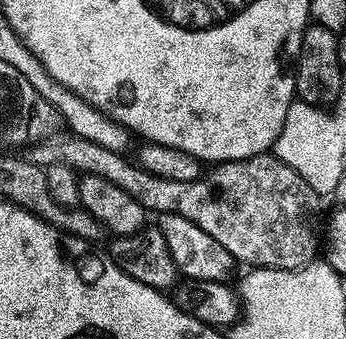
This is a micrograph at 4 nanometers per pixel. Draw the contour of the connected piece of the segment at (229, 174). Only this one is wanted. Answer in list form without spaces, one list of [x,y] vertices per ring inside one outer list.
[[[58,130],[53,136],[42,138],[36,143],[30,143],[23,149],[23,159],[38,165],[39,168],[49,168],[54,162],[67,162],[75,166],[81,173],[106,178],[108,182],[114,182],[116,186],[122,186],[132,198],[138,198],[138,202],[149,213],[177,212],[182,218],[190,218],[194,226],[202,226],[210,238],[214,238],[241,265],[261,266],[267,268],[284,268],[288,272],[296,268],[305,268],[307,264],[317,259],[316,251],[322,248],[322,216],[320,220],[321,193],[315,192],[306,178],[302,178],[286,162],[282,162],[274,154],[263,156],[251,156],[245,160],[225,160],[217,163],[216,188],[206,184],[205,179],[194,182],[170,182],[170,178],[158,178],[139,163],[131,164],[127,155],[106,150],[106,146],[98,146],[98,142],[90,142],[90,138],[76,136],[67,130]]]

